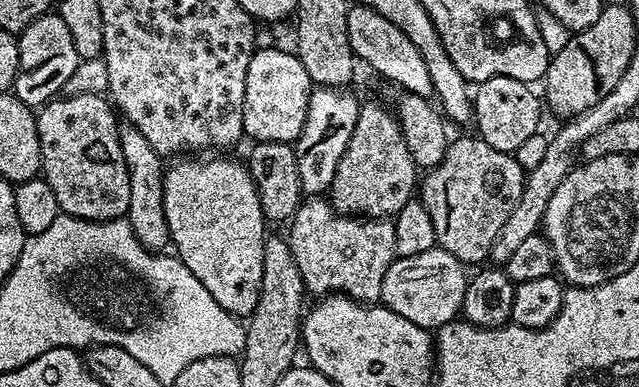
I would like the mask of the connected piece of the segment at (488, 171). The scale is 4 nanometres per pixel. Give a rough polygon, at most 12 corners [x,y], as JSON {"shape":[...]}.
{"shape":[[478,135],[422,174],[436,246],[486,262],[525,170]]}

